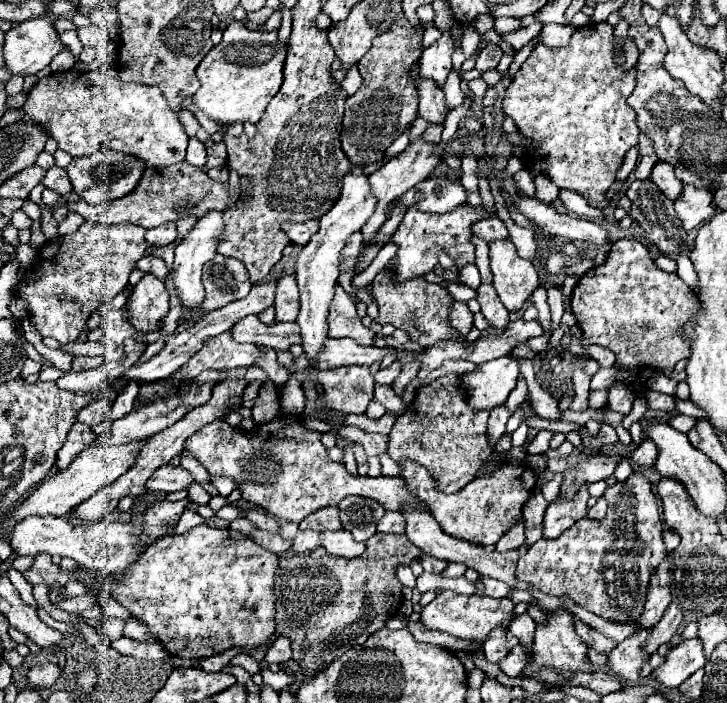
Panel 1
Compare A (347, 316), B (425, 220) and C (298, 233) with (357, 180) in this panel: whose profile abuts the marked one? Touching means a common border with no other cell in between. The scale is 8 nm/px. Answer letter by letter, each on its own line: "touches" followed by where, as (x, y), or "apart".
A: touches (328, 311)
B: apart
C: touches (314, 233)

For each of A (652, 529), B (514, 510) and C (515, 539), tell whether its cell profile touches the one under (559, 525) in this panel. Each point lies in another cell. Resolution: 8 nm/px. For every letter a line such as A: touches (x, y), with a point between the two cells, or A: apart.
A: touches (565, 530)
B: apart
C: apart

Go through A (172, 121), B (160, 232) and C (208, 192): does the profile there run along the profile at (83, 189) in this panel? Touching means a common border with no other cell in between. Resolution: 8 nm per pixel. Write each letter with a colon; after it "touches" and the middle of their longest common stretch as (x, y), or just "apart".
A: touches (115, 151)
B: apart
C: touches (113, 199)

